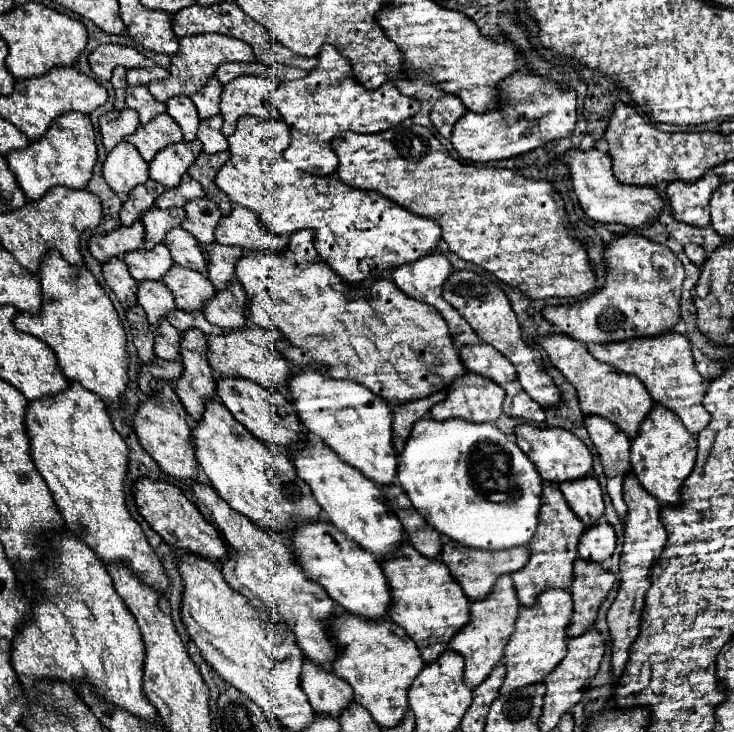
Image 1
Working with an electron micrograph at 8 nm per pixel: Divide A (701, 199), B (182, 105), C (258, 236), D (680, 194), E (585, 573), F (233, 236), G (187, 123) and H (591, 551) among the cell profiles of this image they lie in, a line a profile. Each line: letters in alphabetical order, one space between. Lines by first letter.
A D
B G
C F
E
H

